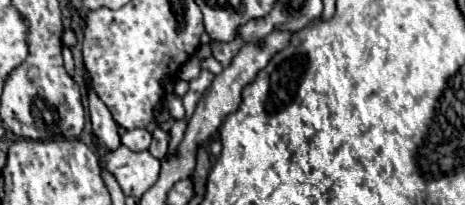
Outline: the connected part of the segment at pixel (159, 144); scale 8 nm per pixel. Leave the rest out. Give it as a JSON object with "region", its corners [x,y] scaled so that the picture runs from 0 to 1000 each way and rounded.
{"region":[[[344,624],[331,634],[327,654],[327,702],[323,702],[323,751],[340,780],[348,780],[357,761],[357,732],[361,732],[361,644],[348,644]]]}

